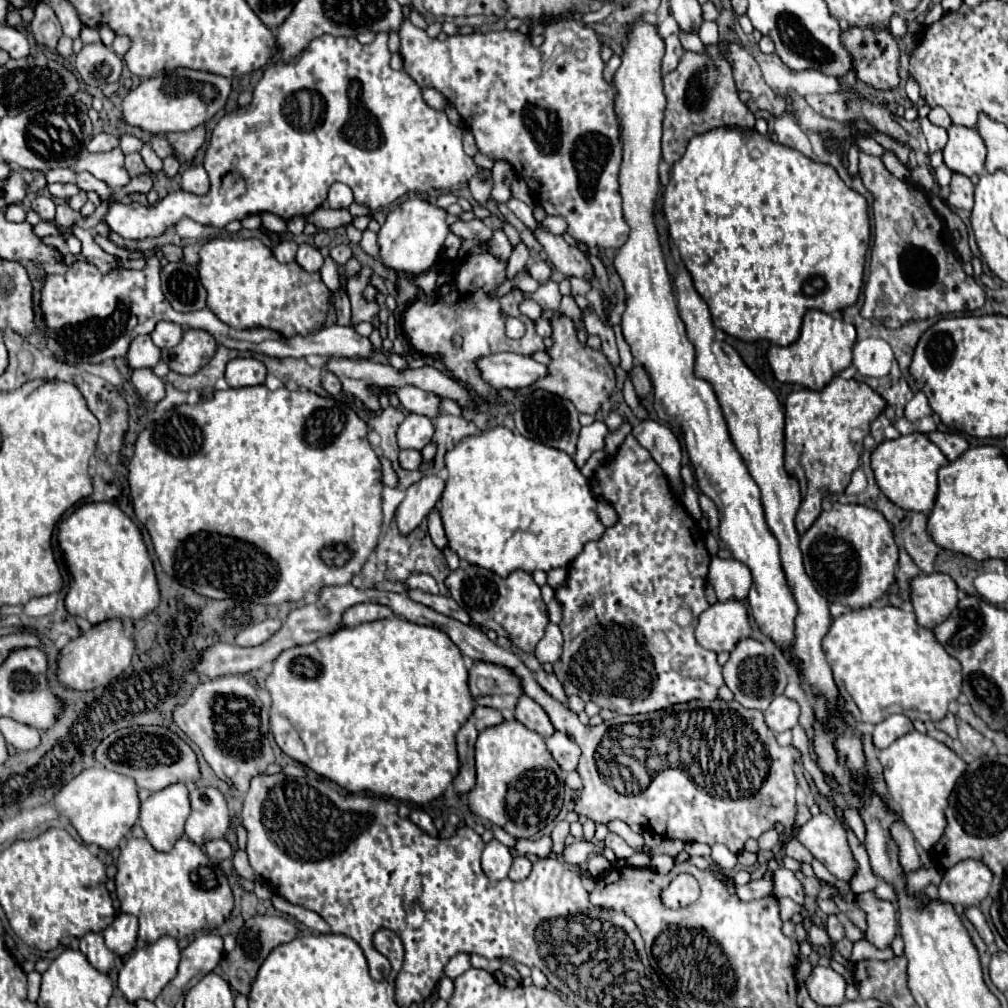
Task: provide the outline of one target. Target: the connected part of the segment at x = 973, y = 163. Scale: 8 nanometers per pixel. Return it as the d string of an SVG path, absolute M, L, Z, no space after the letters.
M951 125L947 129L949 141L943 149L945 165L961 175L979 175L985 169L987 147L977 129L969 129L963 125Z

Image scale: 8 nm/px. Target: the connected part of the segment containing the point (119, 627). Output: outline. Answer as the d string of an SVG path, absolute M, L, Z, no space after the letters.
M107 619L103 623L93 625L89 631L71 639L59 653L59 679L65 687L73 687L79 691L89 691L101 685L107 685L111 679L119 677L131 663L135 653L135 641L129 639L123 631L123 623L119 619Z

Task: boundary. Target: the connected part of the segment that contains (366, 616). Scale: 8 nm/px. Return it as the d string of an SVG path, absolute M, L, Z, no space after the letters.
M359 603L353 605L345 611L343 617L343 625L353 627L365 621L375 621L375 619L387 619L387 617L395 617L395 613L387 607L387 605L379 605L379 603Z

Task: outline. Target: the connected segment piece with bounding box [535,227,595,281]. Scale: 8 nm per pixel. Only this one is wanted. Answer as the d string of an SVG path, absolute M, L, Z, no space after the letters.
M541 227L535 231L535 237L543 245L549 261L553 263L553 267L557 271L561 271L567 277L579 277L579 279L585 279L585 281L595 279L593 265L589 263L589 259L585 257L583 251L579 251L573 245L567 245L563 237L551 235L551 233L543 231Z

